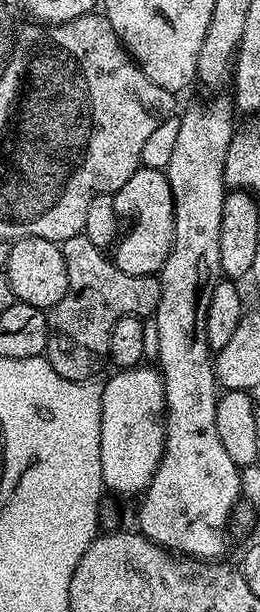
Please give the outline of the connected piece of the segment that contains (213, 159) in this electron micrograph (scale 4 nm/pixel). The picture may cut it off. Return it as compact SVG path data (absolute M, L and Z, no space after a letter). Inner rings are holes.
M226 94L215 95L218 96L215 100L207 104L194 104L186 113L181 113L172 162L168 162L164 169L174 203L174 245L160 273L162 289L158 309L152 317L152 332L158 335L157 367L160 369L166 401L166 445L158 470L141 497L137 524L142 535L161 548L167 548L169 552L180 556L211 562L225 557L222 555L230 540L226 527L231 527L234 510L239 507L242 496L240 465L232 462L216 431L220 385L214 374L212 349L206 341L208 306L219 280L223 279L220 266L220 214L224 210L224 198L228 191L224 182L224 158L228 158L228 142L232 142L236 127L236 105L229 95L222 95Z

